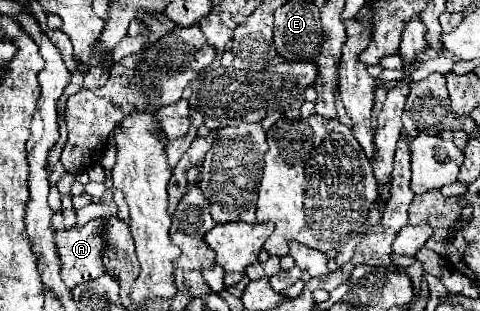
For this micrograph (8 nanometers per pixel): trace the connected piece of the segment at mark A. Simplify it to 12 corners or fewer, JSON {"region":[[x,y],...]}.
{"region":[[104,220],[56,232],[66,286],[100,278]]}

